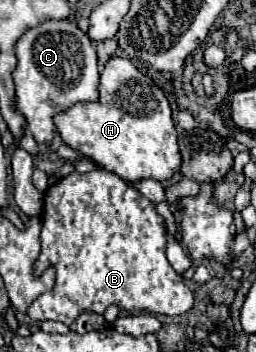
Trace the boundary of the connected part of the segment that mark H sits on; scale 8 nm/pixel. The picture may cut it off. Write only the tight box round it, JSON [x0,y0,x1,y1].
[55,57,181,183]

